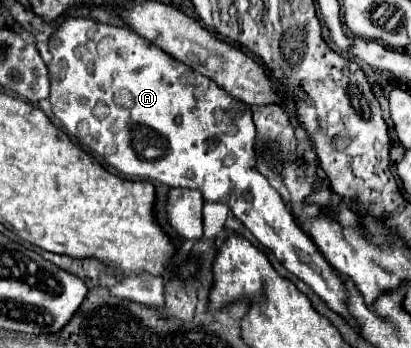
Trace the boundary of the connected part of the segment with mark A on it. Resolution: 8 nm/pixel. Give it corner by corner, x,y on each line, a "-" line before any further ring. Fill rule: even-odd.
68,18
50,40
50,104
56,118
80,144
92,148
110,166
126,176
156,180
168,186
200,190
208,202
224,202
252,236
274,252
278,262
296,278
306,282
330,310
342,316
356,332
358,322
348,312
348,292
342,278
324,260
314,242
300,232
282,196
256,172
254,136
250,106
228,96
218,84
200,72
178,62
156,44
144,40
128,28
114,28
88,18

